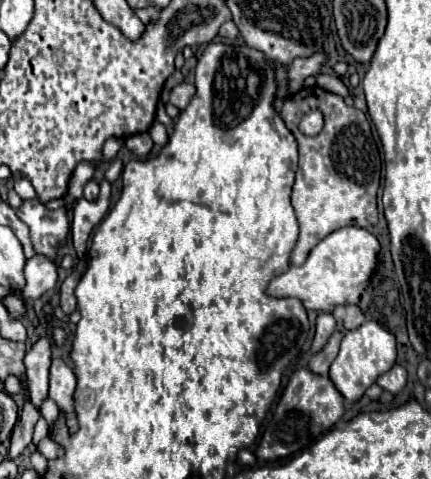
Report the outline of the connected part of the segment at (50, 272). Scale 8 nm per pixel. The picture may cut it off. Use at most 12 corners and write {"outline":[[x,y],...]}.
{"outline":[[34,255],[24,267],[26,285],[16,293],[38,299],[58,281],[56,263]]}

